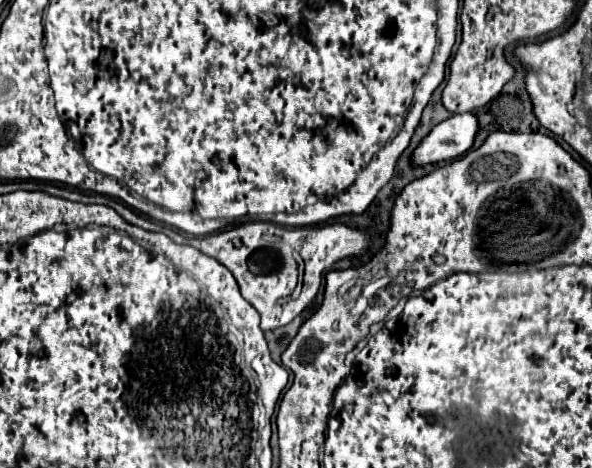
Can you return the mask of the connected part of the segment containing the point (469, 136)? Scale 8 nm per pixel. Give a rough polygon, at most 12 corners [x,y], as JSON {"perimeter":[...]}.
{"perimeter":[[473,113],[453,115],[413,151],[415,165],[465,155],[479,133]]}

